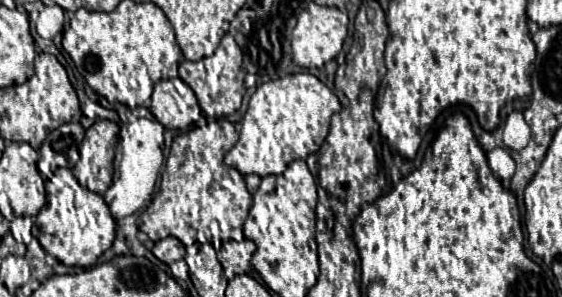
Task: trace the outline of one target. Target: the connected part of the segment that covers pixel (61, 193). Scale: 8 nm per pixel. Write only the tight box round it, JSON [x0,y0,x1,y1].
[36,169,116,267]

